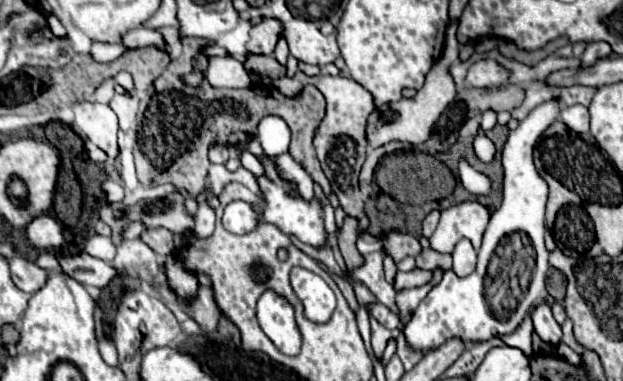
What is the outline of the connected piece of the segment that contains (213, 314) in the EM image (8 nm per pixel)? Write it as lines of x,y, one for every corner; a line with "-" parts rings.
200,275
200,285
202,287
200,287
198,299
192,305
188,305
186,309
196,319
196,323
204,325
210,333
214,333
222,311
218,311
218,305
214,301
214,291
210,289
210,277
208,275

